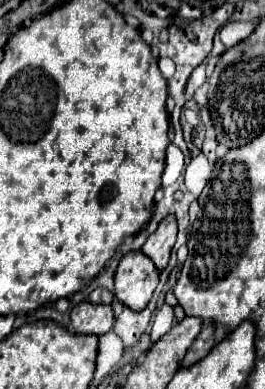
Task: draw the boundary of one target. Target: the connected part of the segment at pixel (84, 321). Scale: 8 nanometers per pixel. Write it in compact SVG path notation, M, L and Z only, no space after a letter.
M89 301L77 303L71 309L71 321L69 329L73 333L85 333L85 335L103 335L113 327L113 309L111 305L95 305Z

